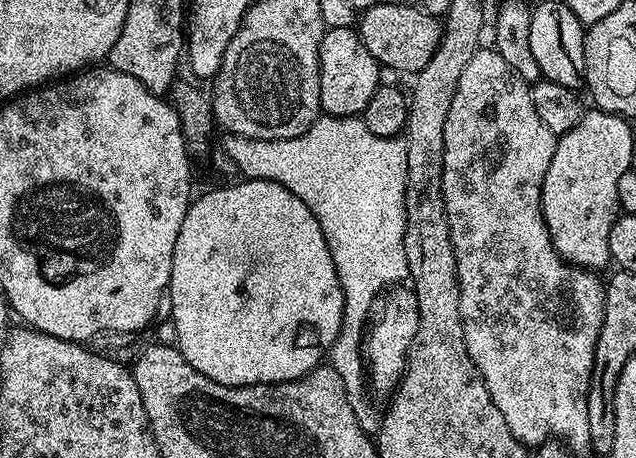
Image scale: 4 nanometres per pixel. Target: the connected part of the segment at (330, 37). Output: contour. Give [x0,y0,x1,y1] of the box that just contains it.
[319,26,379,117]

